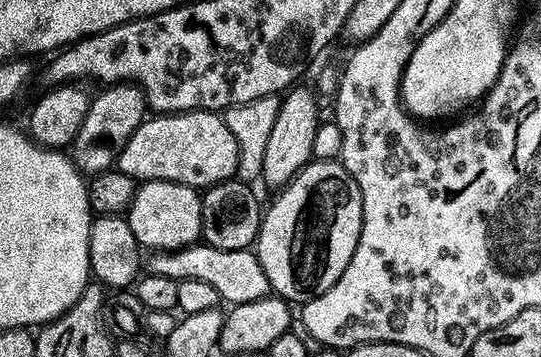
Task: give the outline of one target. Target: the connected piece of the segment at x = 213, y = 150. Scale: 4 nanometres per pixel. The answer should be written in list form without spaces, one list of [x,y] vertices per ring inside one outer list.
[[[190,110],[184,114],[155,114],[148,117],[135,129],[133,136],[129,136],[125,148],[119,154],[117,168],[135,179],[136,183],[165,180],[196,188],[206,188],[215,186],[218,182],[234,179],[238,163],[237,140],[233,140],[233,132],[229,132],[226,121],[218,113],[209,110]]]

